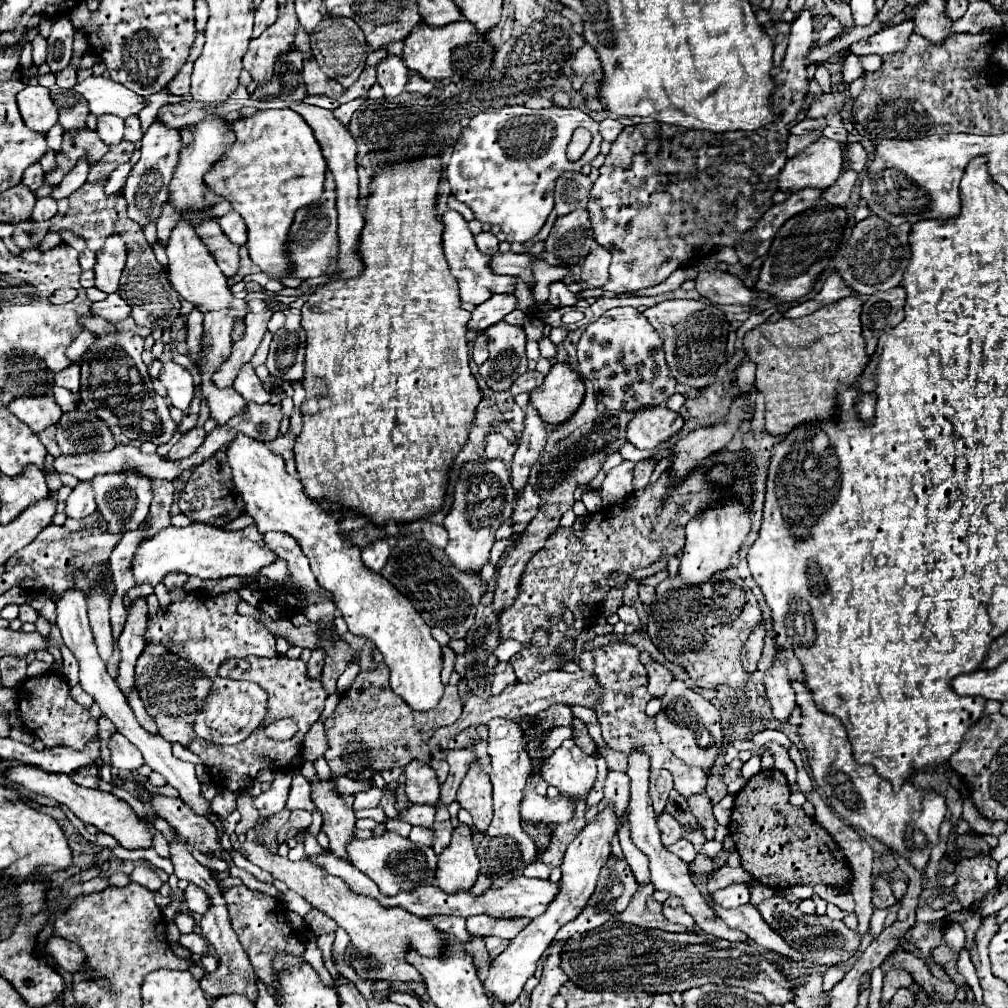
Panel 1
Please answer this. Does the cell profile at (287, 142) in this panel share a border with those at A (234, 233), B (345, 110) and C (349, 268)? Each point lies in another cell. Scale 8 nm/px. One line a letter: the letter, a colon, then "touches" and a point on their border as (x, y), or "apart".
A: touches (244, 222)
B: apart
C: touches (314, 138)

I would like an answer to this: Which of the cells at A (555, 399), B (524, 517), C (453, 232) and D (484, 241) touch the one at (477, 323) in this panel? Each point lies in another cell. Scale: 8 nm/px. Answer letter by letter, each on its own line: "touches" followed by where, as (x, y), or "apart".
A: apart
B: apart
C: touches (490, 297)
D: apart

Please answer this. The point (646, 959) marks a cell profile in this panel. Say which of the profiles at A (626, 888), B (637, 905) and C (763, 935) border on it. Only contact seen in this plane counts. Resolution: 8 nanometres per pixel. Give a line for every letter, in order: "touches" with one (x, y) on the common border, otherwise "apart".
A: touches (587, 932)
B: touches (654, 928)
C: touches (756, 943)

